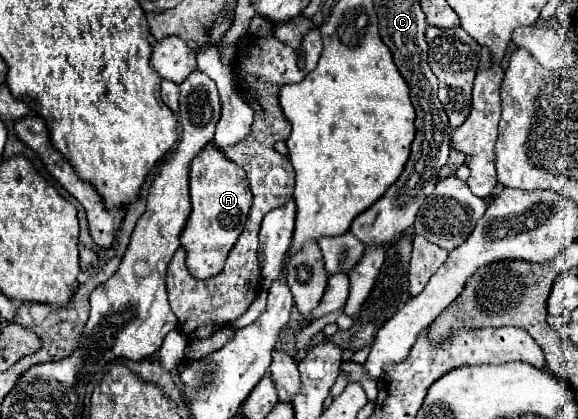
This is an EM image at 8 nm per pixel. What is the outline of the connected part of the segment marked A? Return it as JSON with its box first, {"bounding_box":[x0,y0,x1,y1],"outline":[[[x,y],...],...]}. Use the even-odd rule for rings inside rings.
{"bounding_box":[179,142,251,278],"outline":[[[211,142],[191,162],[191,214],[179,242],[187,254],[187,270],[195,278],[211,278],[223,270],[251,208],[251,190],[245,170],[217,150],[219,148]]]}

